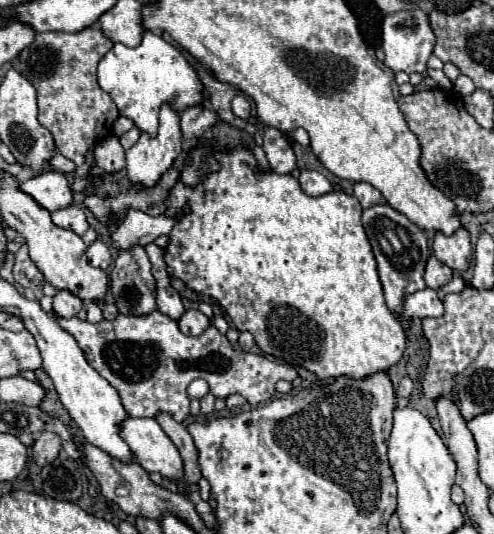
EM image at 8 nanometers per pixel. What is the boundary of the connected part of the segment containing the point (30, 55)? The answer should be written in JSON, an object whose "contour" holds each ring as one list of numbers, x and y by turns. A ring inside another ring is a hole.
{"contour":[[94,23,78,33,48,31,36,33,34,41,20,53,20,73,28,77,38,95,38,121,50,129,58,153,74,161,74,179,100,181,90,173,90,165,84,163,84,153,112,133,112,125,120,115,114,101,96,83,96,65,112,49,112,41,102,35,102,29]]}

